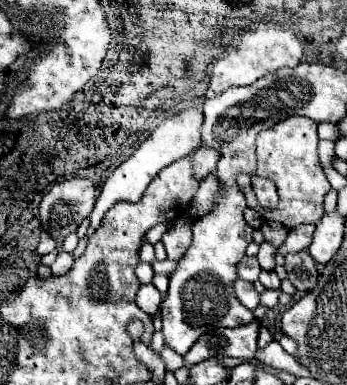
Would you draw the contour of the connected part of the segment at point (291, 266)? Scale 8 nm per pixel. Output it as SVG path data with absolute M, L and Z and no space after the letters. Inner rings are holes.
M308 251L286 255L286 271L288 271L288 279L298 291L308 293L316 287L318 269L316 269L316 261L310 257Z

